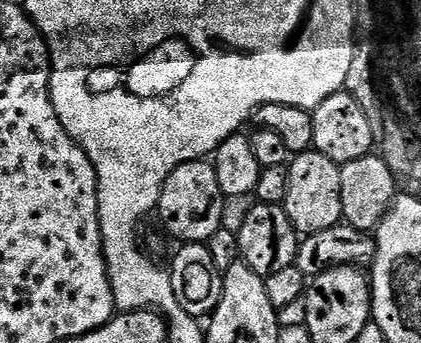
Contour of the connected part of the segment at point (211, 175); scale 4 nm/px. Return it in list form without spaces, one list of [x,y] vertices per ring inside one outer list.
[[[206,158],[189,160],[180,166],[176,166],[176,170],[172,170],[172,174],[168,174],[168,182],[164,182],[164,190],[160,194],[156,216],[162,219],[167,234],[175,236],[178,242],[206,244],[212,238],[212,234],[216,234],[216,230],[223,227],[222,215],[226,212],[226,204],[228,204],[228,200],[220,190],[220,182],[216,179],[216,170],[213,163]]]

